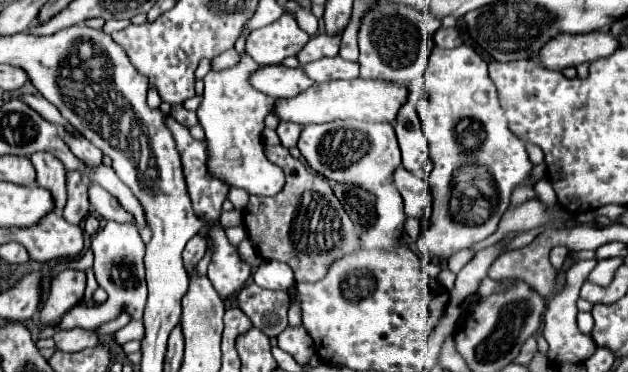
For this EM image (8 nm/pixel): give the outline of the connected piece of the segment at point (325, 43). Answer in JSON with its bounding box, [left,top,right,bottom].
[298,33,342,65]

